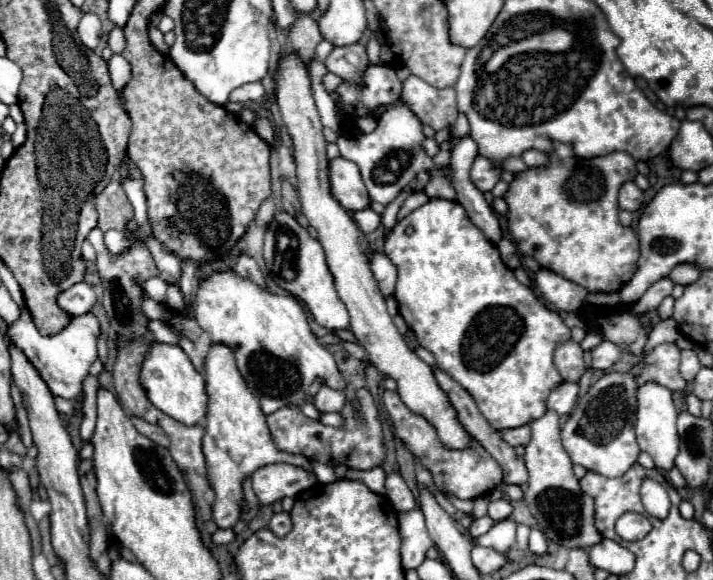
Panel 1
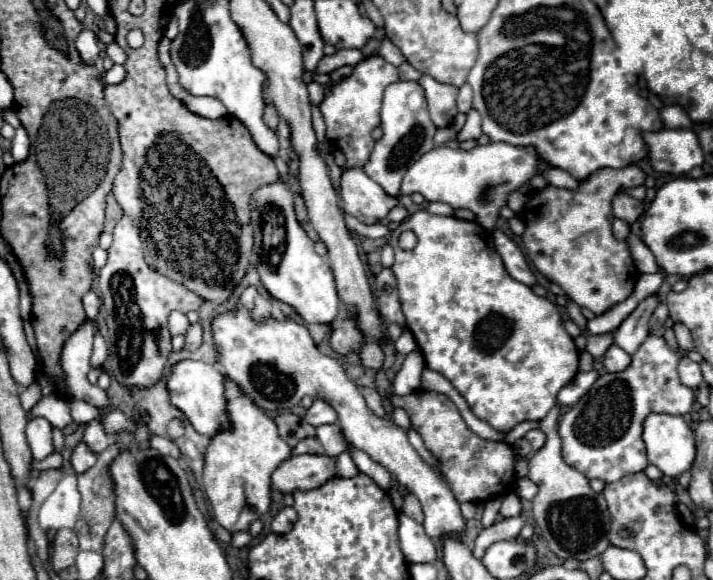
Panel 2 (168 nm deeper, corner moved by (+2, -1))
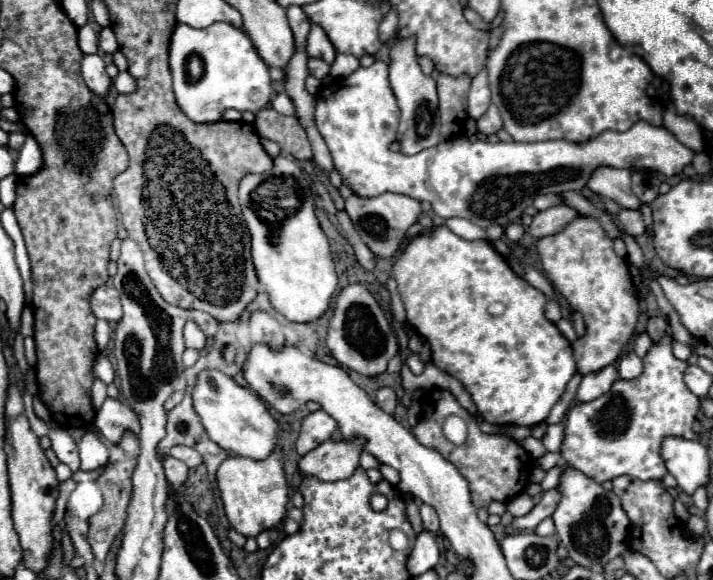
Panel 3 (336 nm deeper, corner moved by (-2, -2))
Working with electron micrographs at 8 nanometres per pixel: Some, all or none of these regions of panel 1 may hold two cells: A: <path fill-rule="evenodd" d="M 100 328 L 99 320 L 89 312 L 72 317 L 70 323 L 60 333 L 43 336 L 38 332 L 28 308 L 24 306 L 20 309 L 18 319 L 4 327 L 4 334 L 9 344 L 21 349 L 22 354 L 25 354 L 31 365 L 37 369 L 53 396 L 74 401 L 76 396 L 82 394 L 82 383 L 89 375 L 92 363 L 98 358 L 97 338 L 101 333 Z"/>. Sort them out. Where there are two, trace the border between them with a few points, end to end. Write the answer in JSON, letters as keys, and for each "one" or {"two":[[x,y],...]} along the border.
{"A":"one"}

